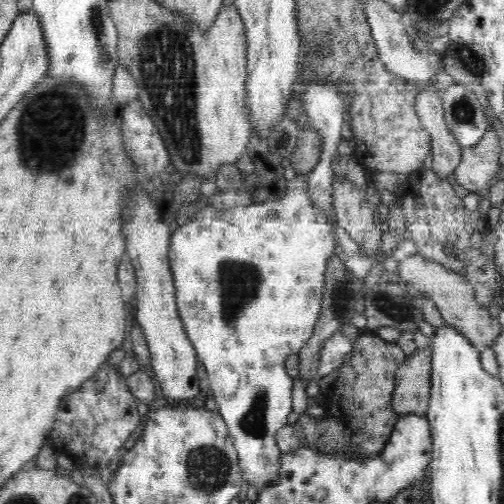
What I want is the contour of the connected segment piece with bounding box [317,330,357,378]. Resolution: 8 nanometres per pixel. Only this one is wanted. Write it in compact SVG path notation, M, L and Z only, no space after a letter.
M340 330L326 340L318 364L319 378L328 376L328 374L336 372L340 366L342 367L342 362L346 360L346 355L353 350L356 340L357 338L355 340L346 338Z

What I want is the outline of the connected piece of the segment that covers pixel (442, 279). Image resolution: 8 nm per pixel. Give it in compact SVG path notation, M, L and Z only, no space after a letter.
M420 254L411 255L399 262L399 279L407 284L413 291L419 292L421 296L436 303L442 313L446 324L460 332L474 347L478 349L489 348L490 344L496 341L501 334L500 321L492 318L488 309L480 305L475 298L475 290L471 283L458 272L427 260Z

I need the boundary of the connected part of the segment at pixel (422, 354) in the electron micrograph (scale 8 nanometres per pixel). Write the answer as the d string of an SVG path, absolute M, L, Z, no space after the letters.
M430 348L417 351L398 367L391 394L391 406L396 414L427 414L431 397L431 355Z

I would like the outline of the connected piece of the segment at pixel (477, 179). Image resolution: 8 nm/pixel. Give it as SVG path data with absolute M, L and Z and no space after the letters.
M486 130L482 140L471 147L461 147L460 164L454 167L457 184L466 192L488 190L490 180L498 174L498 156L503 152L498 136Z

